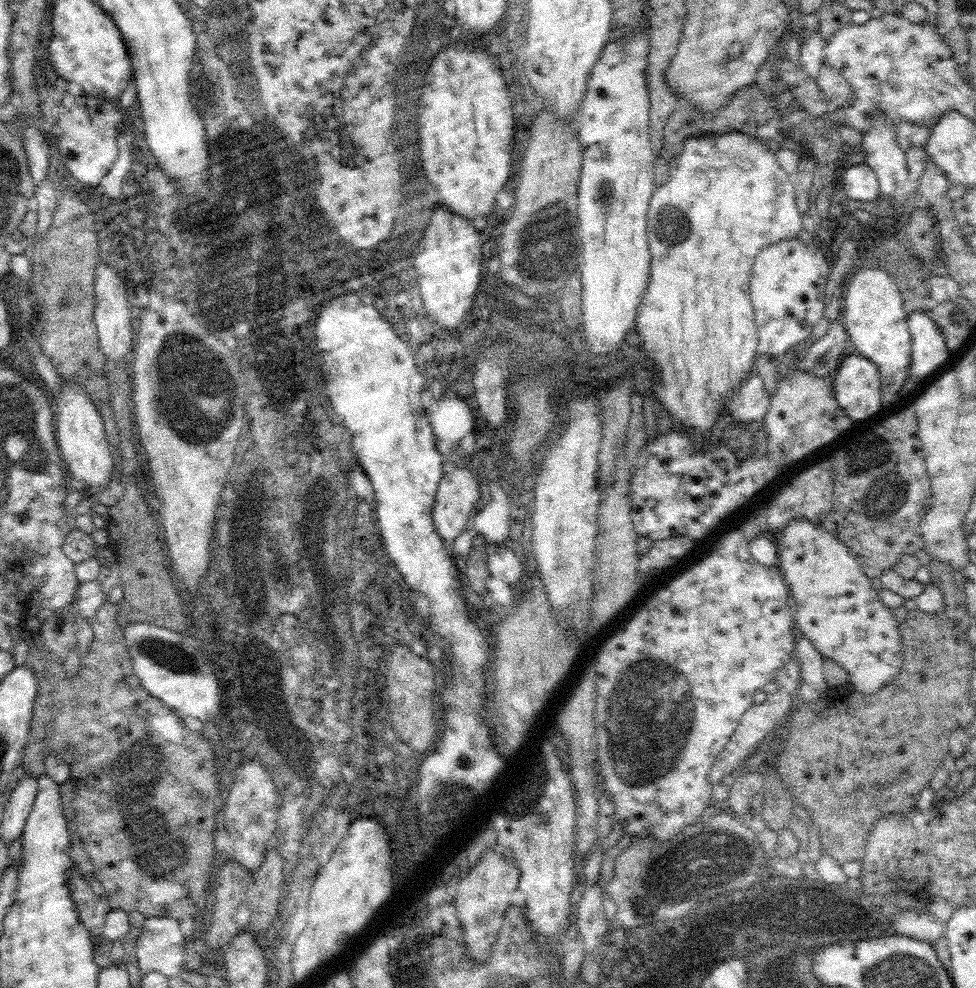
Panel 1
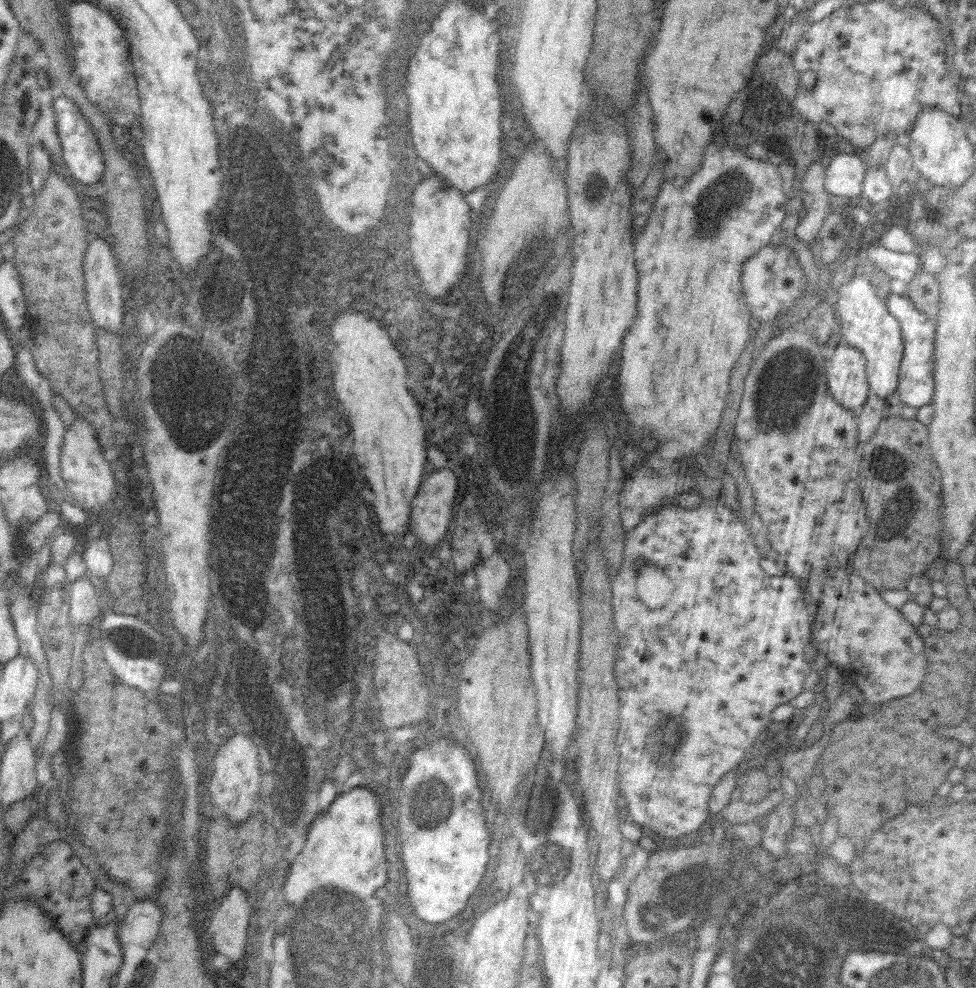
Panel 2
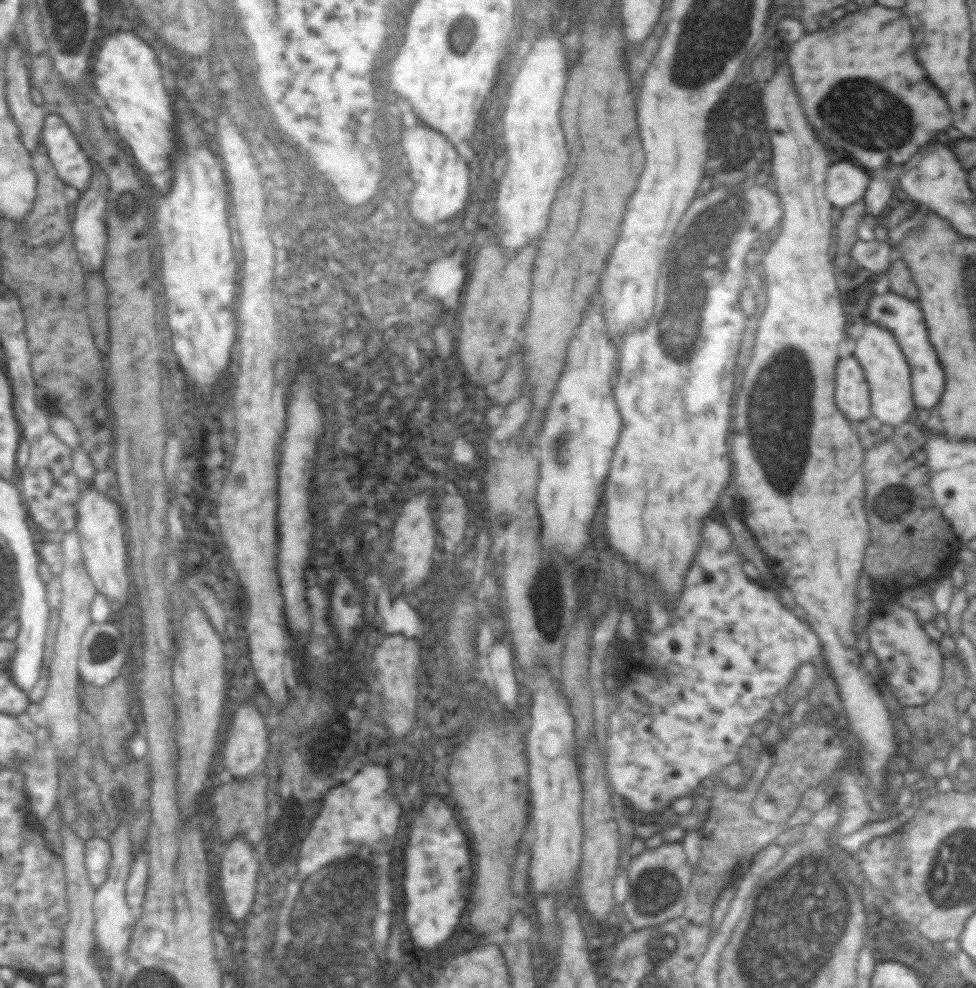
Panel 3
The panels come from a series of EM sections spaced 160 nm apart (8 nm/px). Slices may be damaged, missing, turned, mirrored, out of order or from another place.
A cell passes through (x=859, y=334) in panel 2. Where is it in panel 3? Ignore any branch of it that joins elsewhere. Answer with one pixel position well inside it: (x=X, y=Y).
(x=890, y=378)

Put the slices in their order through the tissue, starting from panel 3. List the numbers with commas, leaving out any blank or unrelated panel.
3, 2, 1

